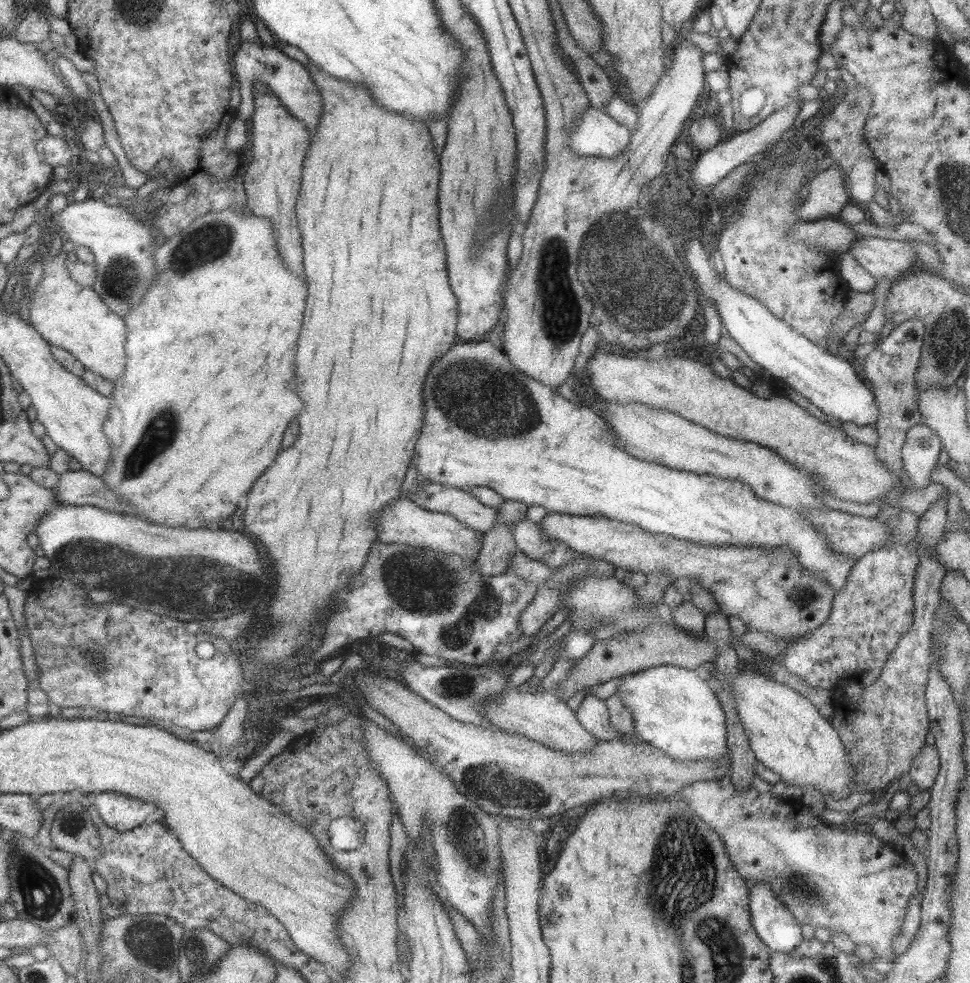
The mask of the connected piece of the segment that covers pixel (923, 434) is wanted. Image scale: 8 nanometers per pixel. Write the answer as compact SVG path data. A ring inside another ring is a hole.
M924 423L909 429L901 451L904 471L913 490L924 490L930 483L932 471L939 463L940 438Z

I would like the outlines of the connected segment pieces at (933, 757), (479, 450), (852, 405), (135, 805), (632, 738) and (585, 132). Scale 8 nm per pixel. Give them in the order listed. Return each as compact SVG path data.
M926 743L912 761L906 779L911 779L922 791L932 788L940 770L939 752L936 745Z
M487 339L472 340L472 342L464 342L458 340L456 344L452 344L452 348L438 358L430 372L426 374L426 380L422 384L422 403L426 405L424 412L424 422L421 436L417 441L411 465L416 465L418 474L426 477L428 482L439 483L445 487L455 487L464 491L472 491L477 487L489 487L501 495L505 501L519 501L526 504L528 507L541 506L548 511L558 512L562 514L570 514L572 516L604 516L612 520L620 520L628 524L636 524L640 528L644 528L652 534L662 534L670 536L678 540L688 540L696 544L718 544L718 546L758 546L758 548L766 548L772 550L776 546L784 546L790 548L797 557L800 567L810 575L816 575L818 578L824 578L835 592L846 586L848 576L850 576L853 565L857 562L856 558L845 558L839 556L822 535L818 535L814 531L814 525L810 523L810 519L806 519L800 511L793 508L778 507L778 504L765 502L754 495L754 492L742 482L738 480L730 480L718 478L707 474L696 474L685 472L682 470L672 469L660 464L650 463L649 461L639 460L636 456L631 456L628 452L621 450L617 446L615 434L611 432L611 428L594 408L586 406L577 406L576 402L571 402L558 392L554 392L550 386L530 378L508 360L505 352L501 348L494 348L494 344Z
M692 236L686 246L681 248L681 256L684 257L694 282L698 283L702 294L716 305L722 326L756 364L774 374L776 378L786 380L790 388L808 398L826 416L838 418L842 423L852 422L858 427L878 421L880 408L875 394L867 381L863 382L858 378L850 362L796 332L784 320L774 316L754 296L732 288L728 280L718 274L713 258L706 252L699 236Z
M118 792L97 793L93 804L102 820L118 832L136 828L159 815L156 804Z
M594 691L587 692L583 698L580 708L575 712L576 717L584 728L593 734L598 740L628 740L628 742L641 742L641 738L636 734L627 735L626 733L618 733L614 729L614 725L610 723L610 713L604 699L596 697Z
M588 107L584 115L578 119L576 129L569 131L568 144L572 152L578 152L578 156L597 156L604 159L618 157L628 144L630 144L631 130L616 122L606 111L600 111L596 107Z

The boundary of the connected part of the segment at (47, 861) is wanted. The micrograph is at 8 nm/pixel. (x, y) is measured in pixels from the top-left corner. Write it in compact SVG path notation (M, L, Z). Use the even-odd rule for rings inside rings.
M11 831L10 894L18 919L28 920L44 931L59 930L76 920L75 903L69 885L69 871L50 859L48 851L35 838Z

